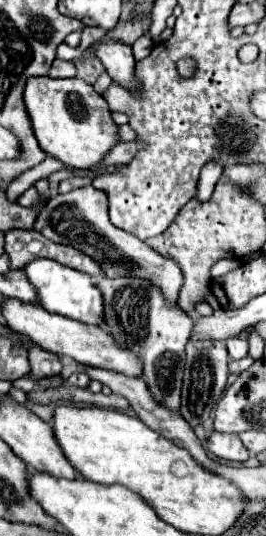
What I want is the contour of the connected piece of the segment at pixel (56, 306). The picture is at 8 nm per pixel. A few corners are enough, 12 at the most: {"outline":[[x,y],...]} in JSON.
{"outline":[[51,259],[25,267],[41,305],[103,325],[95,281]]}

